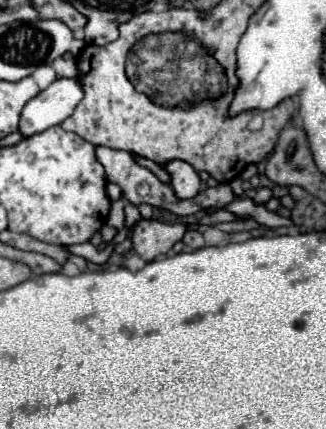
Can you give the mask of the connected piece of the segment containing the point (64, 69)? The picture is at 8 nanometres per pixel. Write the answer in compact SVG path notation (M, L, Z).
M57 57L51 67L55 69L57 77L77 77L77 67L75 67L75 59L63 59Z

